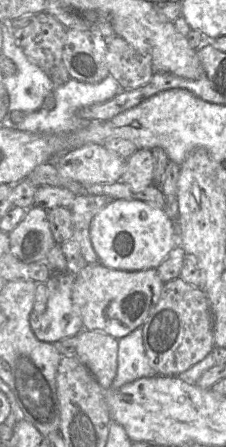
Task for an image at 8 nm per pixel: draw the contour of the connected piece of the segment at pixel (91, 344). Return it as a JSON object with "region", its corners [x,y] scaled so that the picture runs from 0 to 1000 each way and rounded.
{"region":[[[438,736],[345,745],[336,796],[389,821],[456,870],[482,870],[518,832],[522,758]]]}

